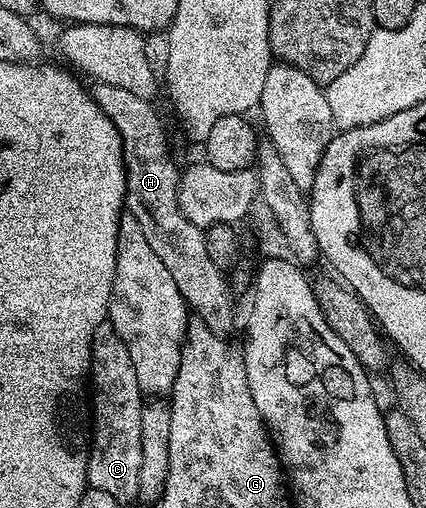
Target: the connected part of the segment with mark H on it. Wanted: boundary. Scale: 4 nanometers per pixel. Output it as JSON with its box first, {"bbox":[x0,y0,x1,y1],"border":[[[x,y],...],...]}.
{"bbox":[92,83,234,335],"border":[[[101,83],[95,84],[92,96],[97,105],[104,111],[104,115],[110,117],[110,121],[116,127],[116,131],[122,140],[122,164],[126,171],[126,204],[125,208],[140,223],[144,230],[152,251],[168,267],[172,280],[176,287],[180,287],[180,295],[186,301],[187,306],[204,322],[213,333],[230,335],[234,329],[234,297],[226,286],[226,279],[222,275],[223,270],[212,263],[208,256],[208,245],[205,232],[196,227],[196,223],[190,223],[184,217],[184,211],[180,211],[178,202],[178,179],[180,176],[179,166],[174,166],[170,158],[170,145],[166,142],[166,133],[162,130],[162,121],[158,118],[156,110],[150,106],[151,102],[140,95],[132,95],[132,91],[124,91],[122,87],[112,87]]]}

